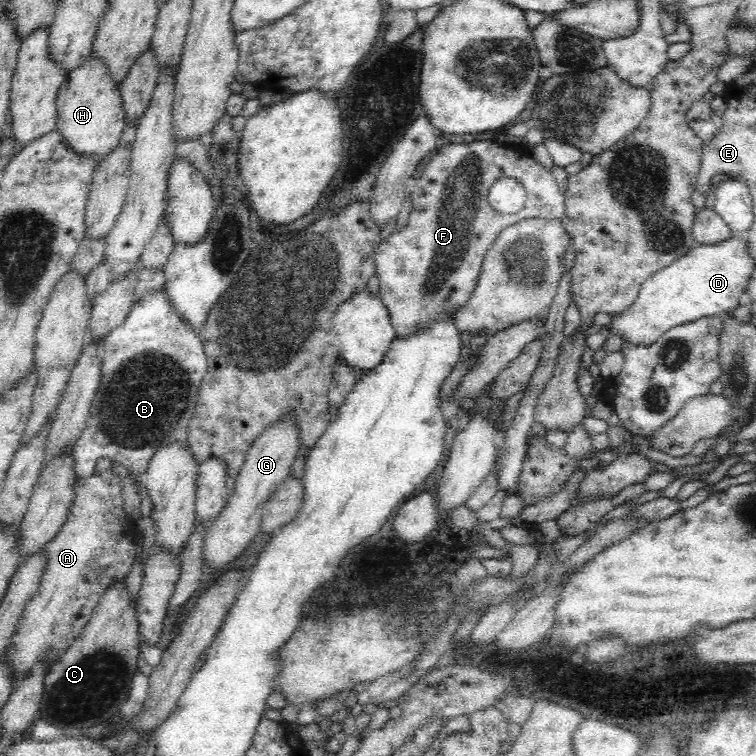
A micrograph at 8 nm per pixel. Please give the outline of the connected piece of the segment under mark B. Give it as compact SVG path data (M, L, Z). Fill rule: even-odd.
M164 293L142 297L132 305L121 325L101 344L100 384L89 407L86 426L70 452L78 479L94 475L98 461L120 462L130 473L146 473L152 457L163 448L178 445L190 452L189 422L194 415L207 359L199 336L170 309Z

